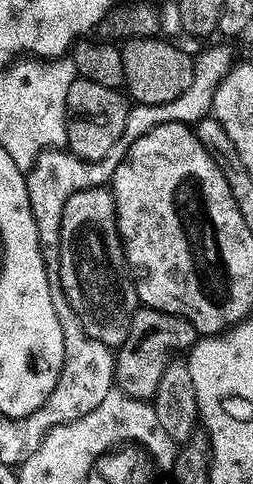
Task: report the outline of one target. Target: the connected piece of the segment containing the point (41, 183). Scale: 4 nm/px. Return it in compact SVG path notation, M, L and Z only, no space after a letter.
M215 44L212 48L204 50L200 56L194 57L195 69L193 70L193 82L185 94L173 98L173 102L164 104L135 104L131 108L129 118L125 122L123 136L117 142L113 142L111 149L100 160L83 160L80 156L74 156L70 150L46 150L35 157L35 163L26 169L27 193L29 194L29 206L33 210L33 218L40 234L58 233L61 226L61 218L65 210L65 202L73 198L81 190L104 187L110 181L111 176L117 170L117 166L127 155L127 148L133 146L137 138L141 138L149 130L153 130L162 124L177 122L194 126L198 120L211 112L213 94L219 83L229 74L229 70L236 63L237 57L231 48L223 44Z

